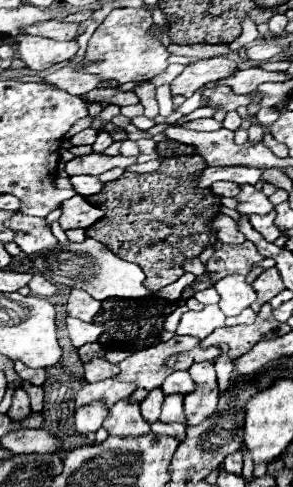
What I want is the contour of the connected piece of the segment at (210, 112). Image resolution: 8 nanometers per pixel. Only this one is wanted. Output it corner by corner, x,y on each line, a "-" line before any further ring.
200,107
199,109
196,109
195,111
191,112
189,115
182,117
177,123
175,123
175,125
181,126
183,123
187,121
191,121
193,119
198,118
212,118
215,112
216,109
213,107

